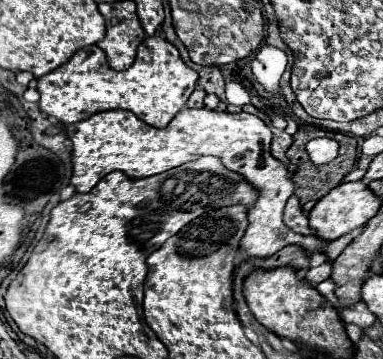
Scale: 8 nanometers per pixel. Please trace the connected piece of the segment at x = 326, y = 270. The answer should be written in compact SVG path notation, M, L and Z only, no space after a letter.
M322 263L320 267L312 267L312 269L308 269L308 273L304 275L304 279L310 283L310 285L316 285L316 283L320 283L320 281L324 281L324 279L328 279L332 275L332 263Z

